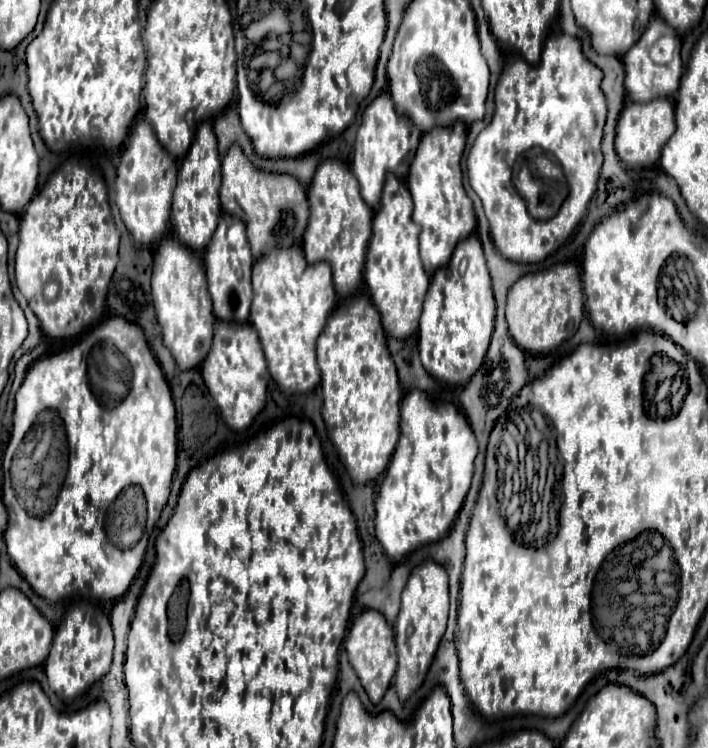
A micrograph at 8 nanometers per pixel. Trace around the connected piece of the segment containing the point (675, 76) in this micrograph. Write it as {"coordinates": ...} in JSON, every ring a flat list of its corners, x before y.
{"coordinates":[[655,14,655,20,651,20,651,24,647,24,647,32,643,32,643,36,631,46,631,52,627,52,627,56,623,56,625,90,633,102,649,102,651,98,657,98,657,96,669,96,679,88,679,78,683,72,681,46,677,44,675,56,669,64,657,64,651,60,651,48,661,36,675,36,675,40,677,40,679,34,675,32,675,28,667,28,667,24,663,24,663,20,659,20,659,14]]}

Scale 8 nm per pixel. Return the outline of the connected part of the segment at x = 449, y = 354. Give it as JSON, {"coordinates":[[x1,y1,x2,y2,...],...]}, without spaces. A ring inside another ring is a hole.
{"coordinates":[[475,234,461,240,447,266,437,268,425,298,419,326,419,354,425,370,437,380,465,384,481,366,495,320,495,298,491,276,483,256,481,242],[465,262,465,270,461,270]]}

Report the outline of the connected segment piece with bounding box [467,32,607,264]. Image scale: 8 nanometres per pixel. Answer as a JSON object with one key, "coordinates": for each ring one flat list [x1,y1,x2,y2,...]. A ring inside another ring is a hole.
{"coordinates":[[565,32,551,34,543,46,539,64,513,58,505,64,503,76,495,86,495,110,489,126,477,136,469,158,467,176,475,194,481,198,489,220,495,248,513,262,541,262,555,252,579,226,587,204,597,188,601,170,601,138,607,116,601,92,603,72,585,58,581,40],[541,148,563,168,569,194,553,220,535,220,525,210,525,202,511,182,517,156,525,150]]}

